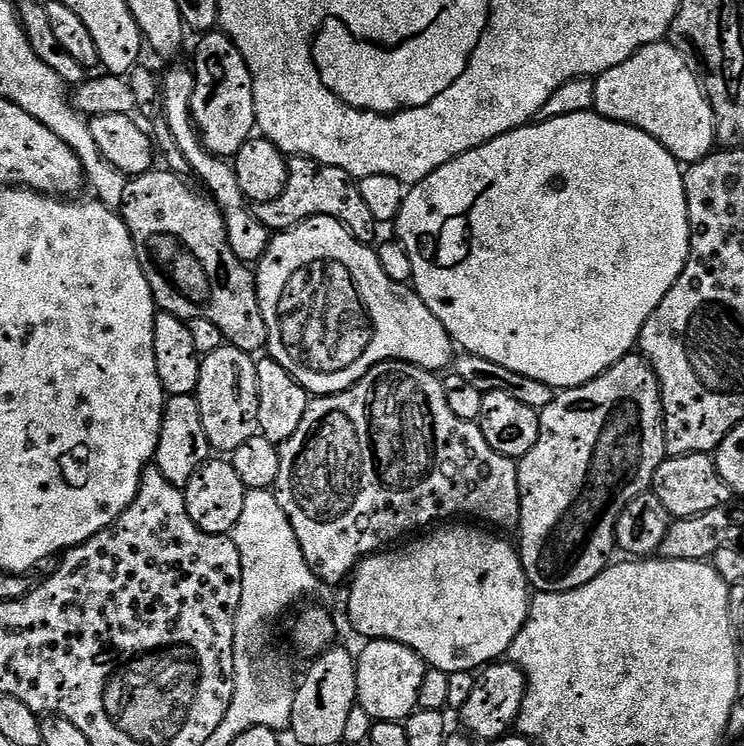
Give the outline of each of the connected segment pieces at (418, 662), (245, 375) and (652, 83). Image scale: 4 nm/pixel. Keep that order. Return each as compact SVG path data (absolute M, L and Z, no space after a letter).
M369 640L358 652L356 661L356 698L359 707L370 714L373 721L395 720L403 722L417 711L420 691L424 685L426 665L413 648L402 646L393 640Z
M225 346L203 357L194 395L198 410L202 410L202 426L206 430L206 438L217 453L234 453L238 446L242 446L242 442L250 442L250 438L259 433L258 374L256 360L249 353Z
M671 42L642 46L622 66L595 77L595 112L650 134L681 165L696 164L717 147L716 115L697 69Z

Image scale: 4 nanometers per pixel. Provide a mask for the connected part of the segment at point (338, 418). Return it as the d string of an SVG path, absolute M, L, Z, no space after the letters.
M387 360L381 364L376 364L354 387L347 388L344 392L336 392L333 396L315 397L309 403L306 414L302 418L302 426L298 426L298 430L294 430L292 437L279 445L279 449L280 469L274 491L282 510L286 510L286 514L294 526L304 557L312 571L323 583L324 580L328 584L340 584L343 580L345 583L356 571L360 561L367 556L375 556L377 552L403 541L405 539L403 536L407 532L414 531L415 528L425 527L424 529L427 529L429 527L427 524L431 520L444 522L449 518L475 518L477 521L488 526L495 526L497 529L515 529L520 522L520 487L516 473L517 461L511 456L498 454L498 450L494 450L494 446L490 446L490 442L486 442L477 421L458 418L458 414L454 414L454 410L450 410L450 406L446 403L446 394L439 375L401 360Z

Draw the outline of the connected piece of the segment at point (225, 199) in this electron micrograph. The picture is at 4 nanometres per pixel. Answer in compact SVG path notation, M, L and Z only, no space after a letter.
M191 67L172 68L162 76L162 117L169 124L183 157L189 163L191 175L196 175L209 188L207 191L214 197L215 203L223 209L224 223L228 226L230 250L234 250L234 254L243 264L259 265L268 249L270 229L257 218L255 211L246 203L244 192L238 187L235 167L225 157L208 152L206 146L200 141L200 132L192 120L194 88L195 75Z

